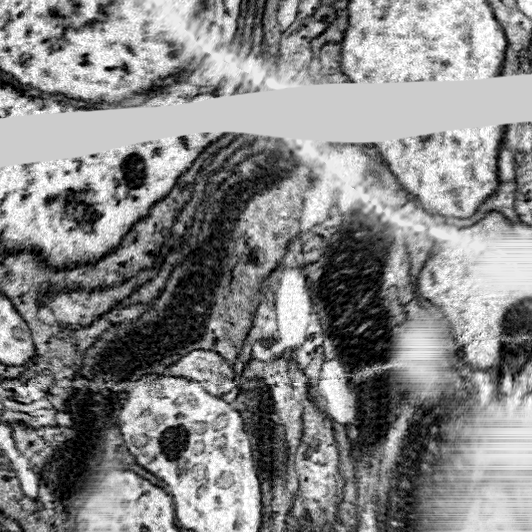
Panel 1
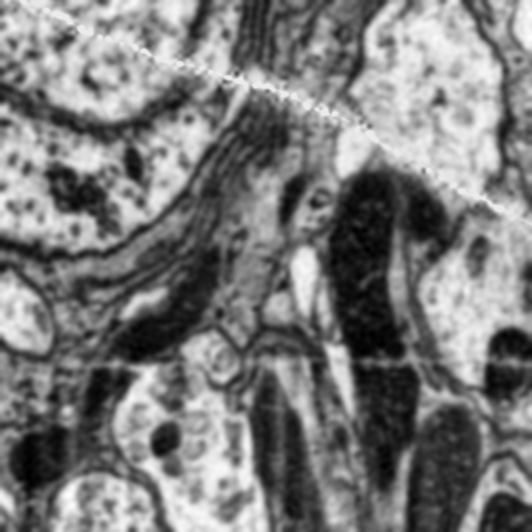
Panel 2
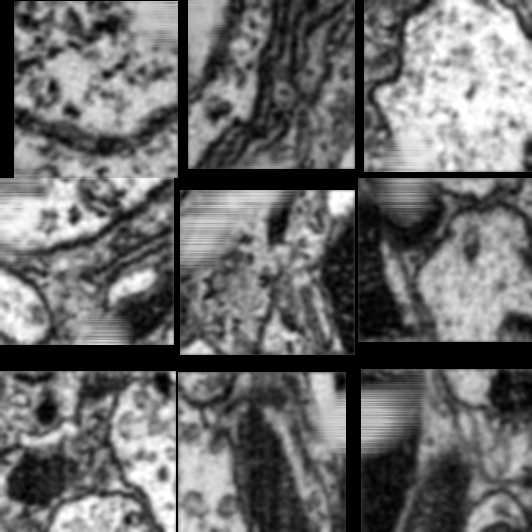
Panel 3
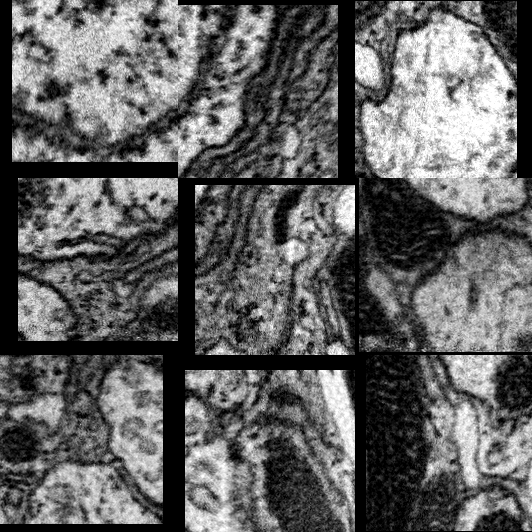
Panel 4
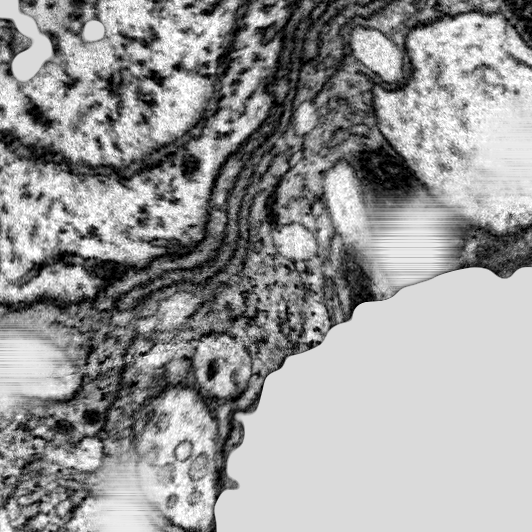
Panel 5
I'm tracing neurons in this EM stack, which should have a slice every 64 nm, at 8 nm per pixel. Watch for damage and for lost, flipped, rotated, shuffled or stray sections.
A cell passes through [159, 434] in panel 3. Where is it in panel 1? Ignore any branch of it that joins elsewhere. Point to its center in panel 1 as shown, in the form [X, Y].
[195, 440]

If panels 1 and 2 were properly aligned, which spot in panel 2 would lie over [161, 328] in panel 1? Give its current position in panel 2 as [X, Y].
[167, 301]

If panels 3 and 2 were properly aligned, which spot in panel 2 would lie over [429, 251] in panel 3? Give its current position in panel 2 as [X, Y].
[433, 270]

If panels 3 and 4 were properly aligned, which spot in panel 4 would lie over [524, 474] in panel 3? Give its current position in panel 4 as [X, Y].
[520, 459]

